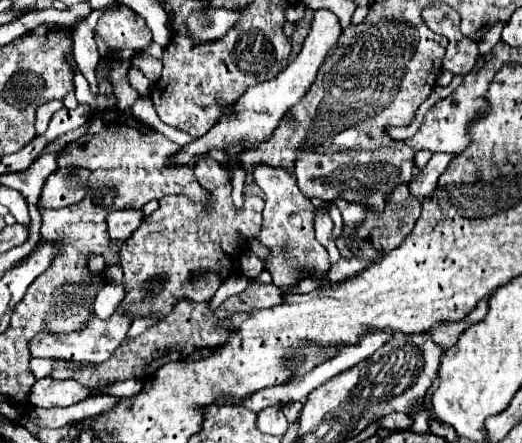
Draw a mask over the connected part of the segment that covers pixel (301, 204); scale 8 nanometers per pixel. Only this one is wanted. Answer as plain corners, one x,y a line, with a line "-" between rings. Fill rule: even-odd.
256,167
254,181
266,195
264,221
262,221
258,241
270,251
270,255
266,259
266,271
272,275
274,285
288,287
290,283
298,281
298,277
300,277
298,269
284,267
288,255
298,255
302,267
304,265
314,267
318,277
324,279
324,275
330,269
330,261
328,261
328,251
314,237
314,213
316,213
316,207
312,205
310,199
306,199
300,193
300,189
296,185
296,177
286,173
280,167
-
284,243
288,243
288,255
284,255
284,251
280,251
280,247
284,247

